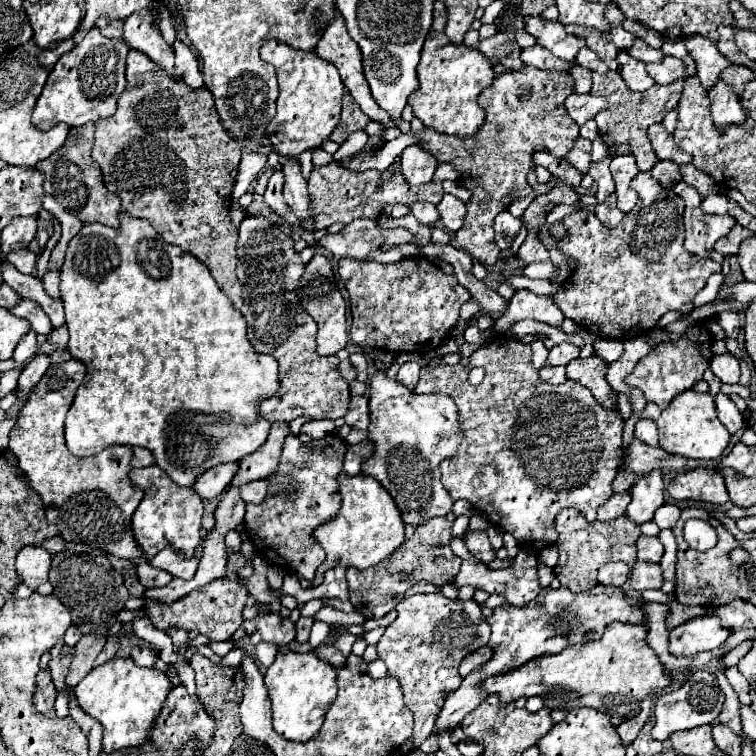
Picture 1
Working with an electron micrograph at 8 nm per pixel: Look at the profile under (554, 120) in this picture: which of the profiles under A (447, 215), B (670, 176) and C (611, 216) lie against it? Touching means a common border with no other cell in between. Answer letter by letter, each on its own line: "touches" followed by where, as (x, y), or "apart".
A: touches (463, 219)
B: apart
C: apart

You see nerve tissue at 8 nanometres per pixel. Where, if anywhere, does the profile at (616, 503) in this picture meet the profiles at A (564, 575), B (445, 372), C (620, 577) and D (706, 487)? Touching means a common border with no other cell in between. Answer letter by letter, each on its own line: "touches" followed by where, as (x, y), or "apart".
A: touches (612, 520)
B: touches (602, 504)
C: apart
D: apart

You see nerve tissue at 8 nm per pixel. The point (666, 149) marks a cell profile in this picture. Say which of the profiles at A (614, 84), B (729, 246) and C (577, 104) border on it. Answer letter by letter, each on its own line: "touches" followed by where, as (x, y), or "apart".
A: touches (650, 140)
B: apart
C: apart

